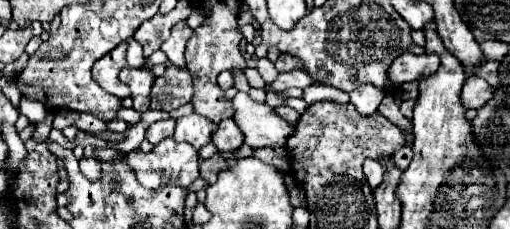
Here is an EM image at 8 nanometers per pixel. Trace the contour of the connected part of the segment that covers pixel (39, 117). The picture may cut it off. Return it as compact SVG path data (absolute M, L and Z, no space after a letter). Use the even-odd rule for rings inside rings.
M21 100L19 112L27 116L27 120L29 120L29 124L31 124L33 128L39 126L39 124L45 120L45 116L47 116L45 106L43 106L43 104L37 104L35 100Z

